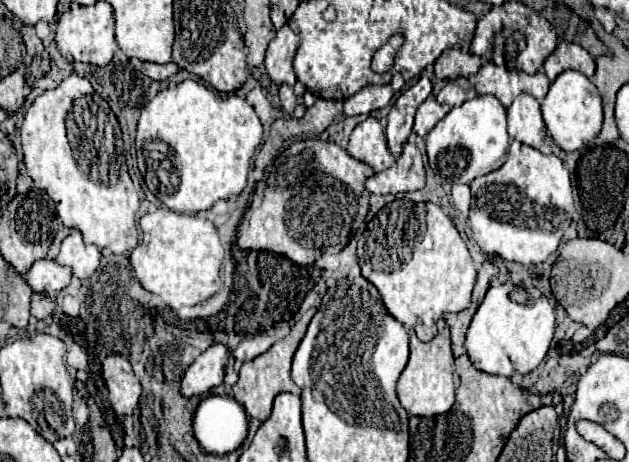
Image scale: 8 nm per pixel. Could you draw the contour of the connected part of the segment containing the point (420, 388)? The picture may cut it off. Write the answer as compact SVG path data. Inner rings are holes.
M443 319L437 323L437 327L439 327L437 337L427 343L421 343L415 337L415 333L409 331L411 357L397 383L397 397L409 415L417 415L417 417L441 415L441 413L447 413L455 403L455 385L453 385L453 375L451 375L451 369L455 369L455 365L451 365L453 355L451 355L449 327L445 325Z

